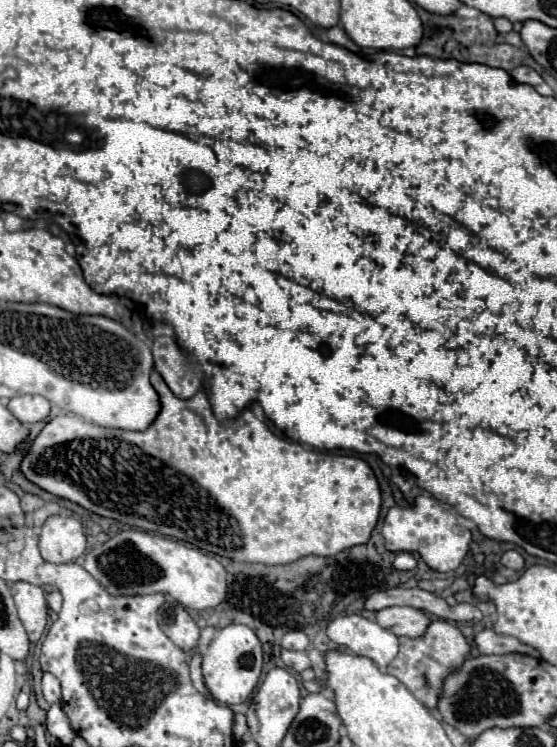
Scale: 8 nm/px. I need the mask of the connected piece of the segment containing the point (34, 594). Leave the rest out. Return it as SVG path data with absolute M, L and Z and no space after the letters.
M16 582L12 586L12 596L18 608L18 616L30 636L30 642L36 644L48 624L46 594L40 586L34 586L30 582Z

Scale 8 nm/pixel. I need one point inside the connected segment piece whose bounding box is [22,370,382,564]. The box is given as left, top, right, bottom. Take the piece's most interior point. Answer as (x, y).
(180, 477)

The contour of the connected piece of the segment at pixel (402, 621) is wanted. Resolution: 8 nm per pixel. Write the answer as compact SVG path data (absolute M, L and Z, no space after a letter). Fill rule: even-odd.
M390 606L386 610L380 610L376 612L376 620L392 634L408 638L424 636L430 626L430 618L422 610L414 610L408 606Z

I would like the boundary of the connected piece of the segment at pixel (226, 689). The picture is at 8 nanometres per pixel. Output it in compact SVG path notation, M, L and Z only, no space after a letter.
M232 624L222 628L210 642L206 654L202 656L202 674L204 674L204 684L216 702L226 706L242 704L244 700L248 700L262 674L260 640L248 626L242 624Z

